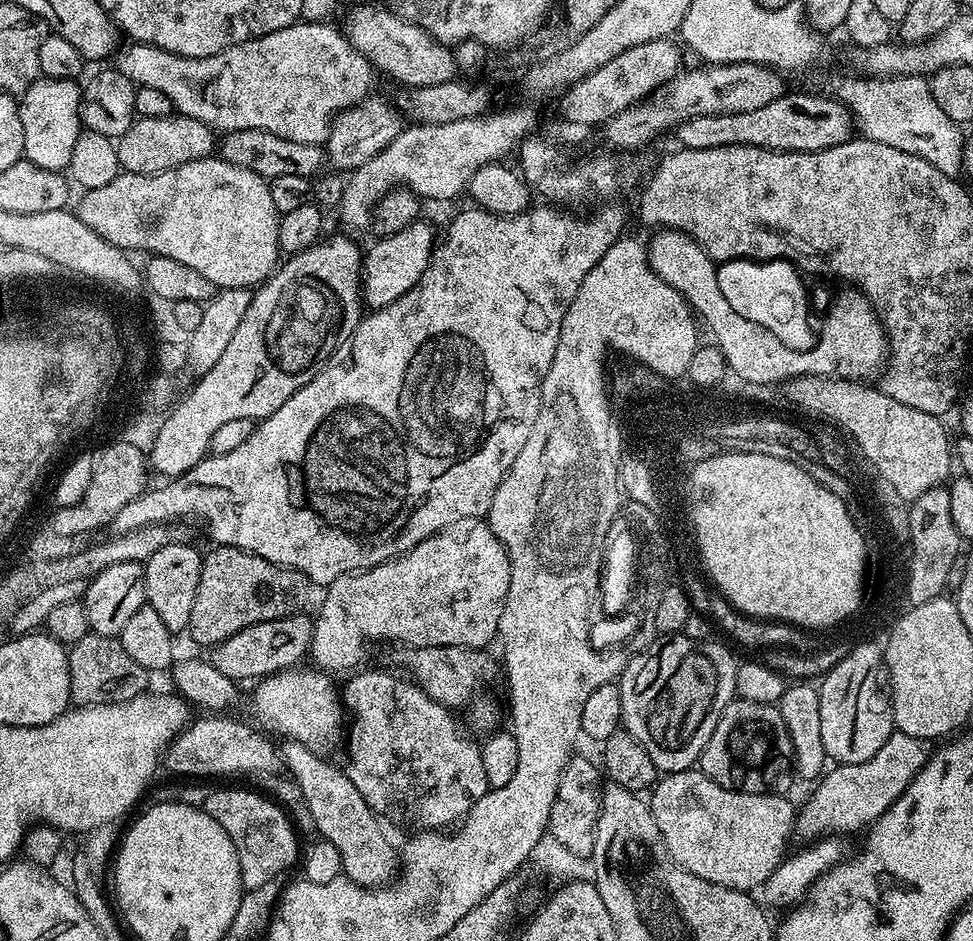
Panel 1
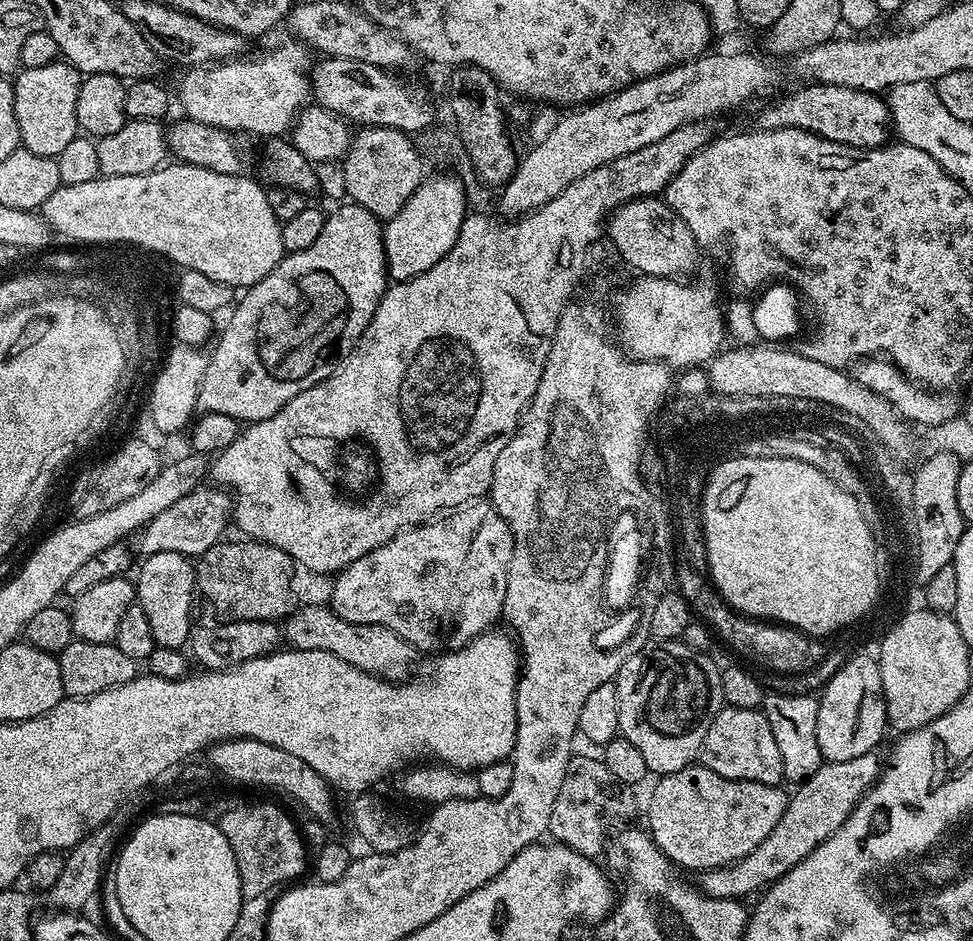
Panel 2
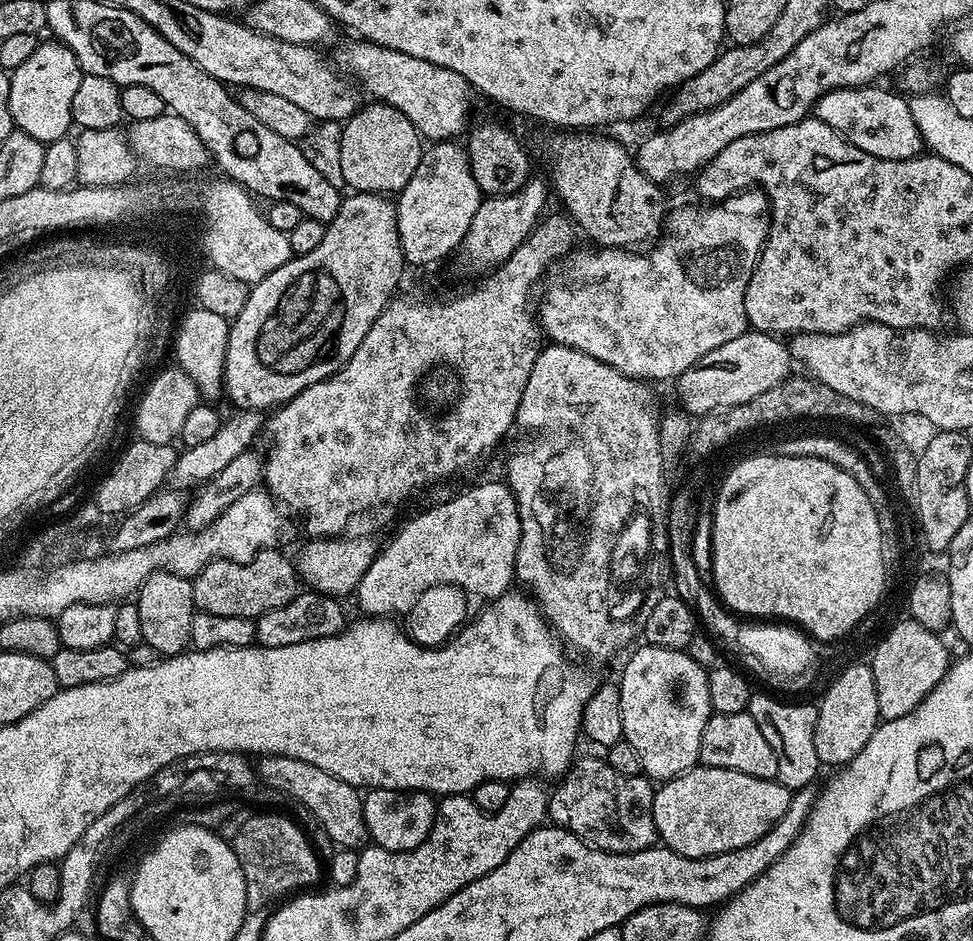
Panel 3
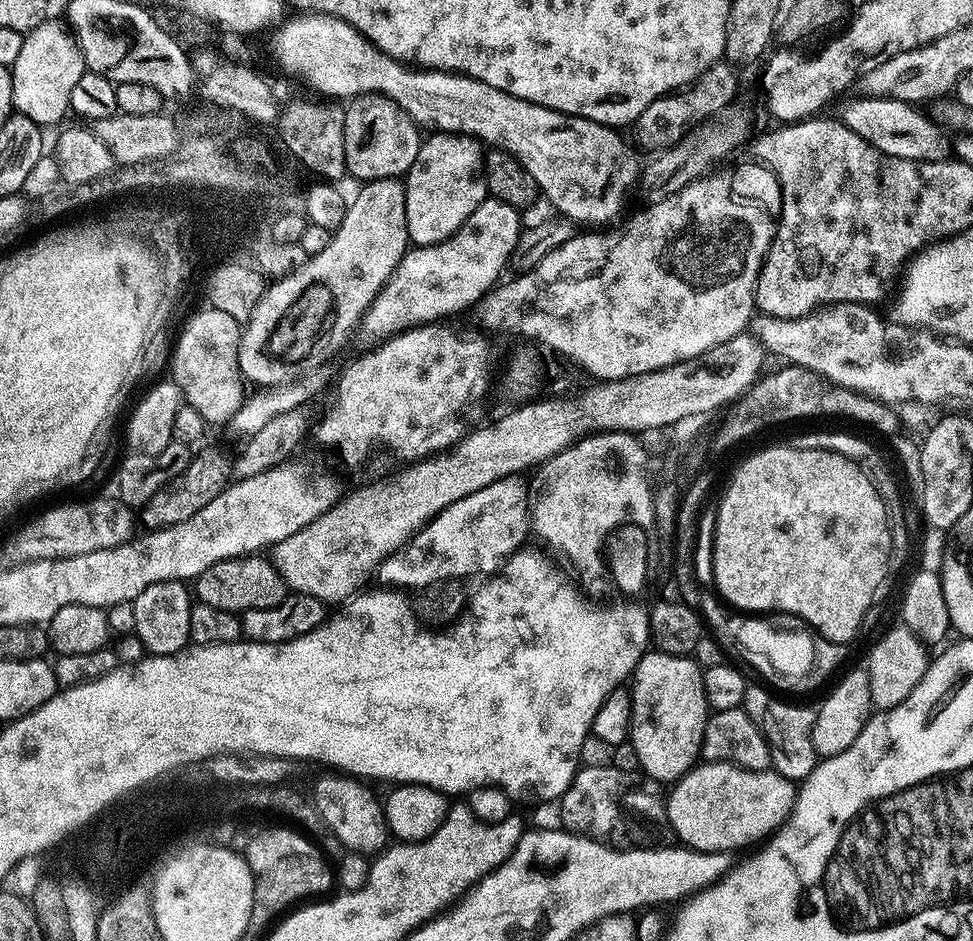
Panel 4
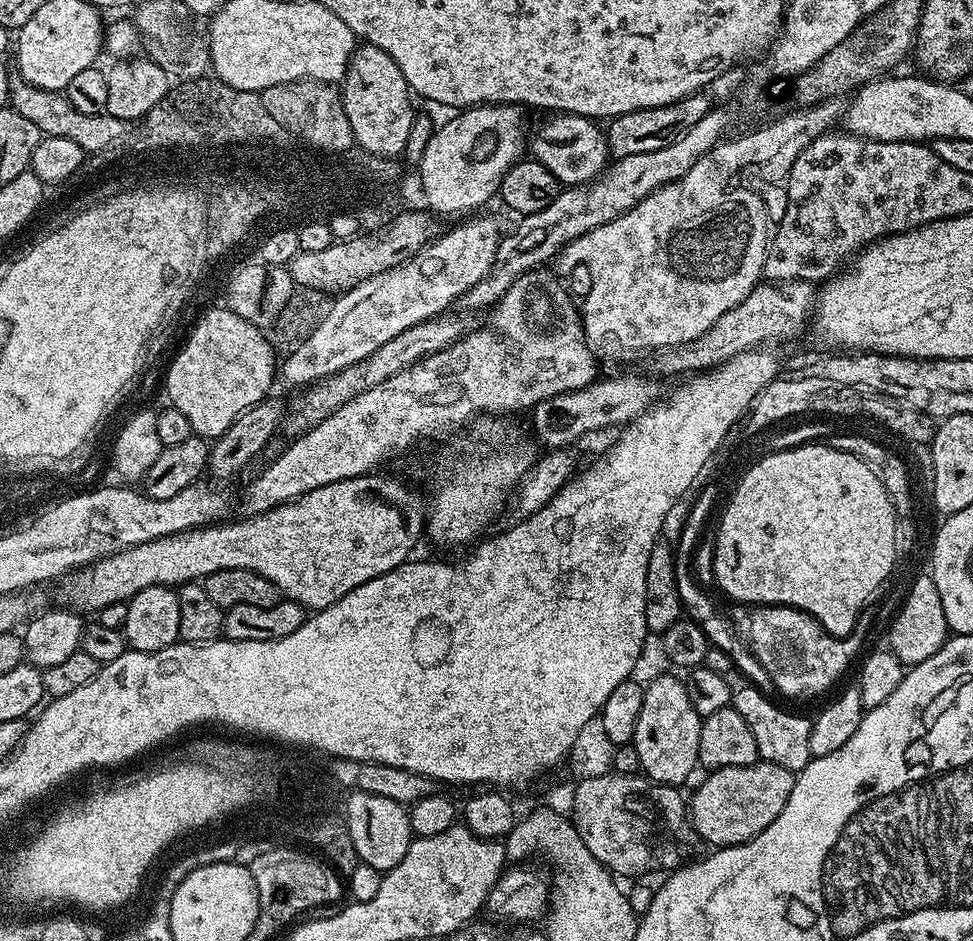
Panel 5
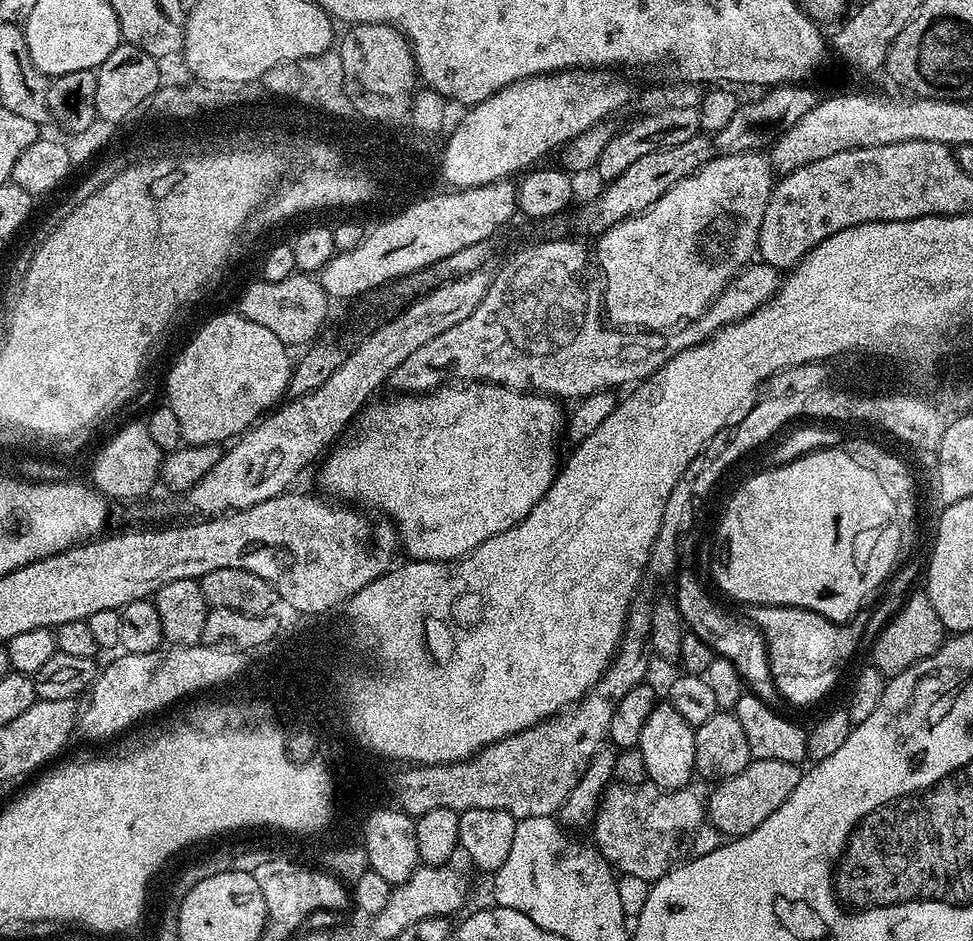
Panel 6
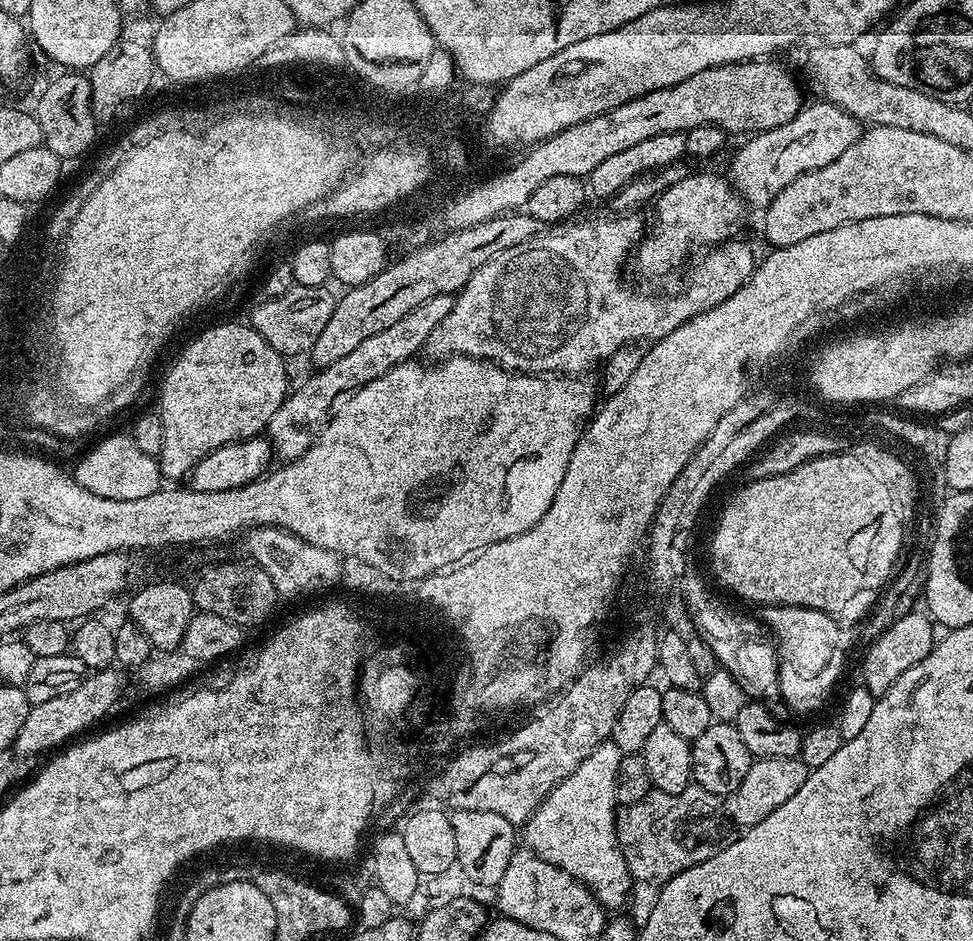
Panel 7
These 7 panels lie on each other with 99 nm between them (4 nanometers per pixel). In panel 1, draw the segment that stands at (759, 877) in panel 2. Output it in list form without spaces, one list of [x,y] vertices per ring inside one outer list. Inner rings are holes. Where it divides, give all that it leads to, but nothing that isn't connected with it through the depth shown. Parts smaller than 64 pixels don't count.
[[[894,730],[888,741],[882,746],[882,750],[878,750],[878,754],[874,754],[874,758],[866,758],[866,762],[857,764],[836,764],[829,767],[815,781],[816,789],[813,790],[812,797],[805,802],[804,809],[801,807],[797,811],[794,825],[795,835],[801,836],[804,842],[815,842],[821,838],[831,837],[833,834],[840,834],[836,832],[856,832],[859,828],[864,827],[867,829],[875,824],[876,819],[884,814],[893,802],[909,788],[912,781],[926,766],[929,755],[929,741]]]

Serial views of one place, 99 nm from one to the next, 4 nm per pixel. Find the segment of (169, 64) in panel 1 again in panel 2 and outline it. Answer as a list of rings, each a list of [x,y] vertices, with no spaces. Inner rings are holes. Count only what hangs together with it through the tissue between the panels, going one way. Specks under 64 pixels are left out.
[[[291,42],[292,44],[284,44],[281,48],[272,48],[269,52],[264,52],[261,56],[248,56],[243,58],[233,58],[223,62],[217,62],[207,66],[192,66],[187,69],[188,72],[180,80],[180,100],[178,96],[178,104],[184,107],[183,115],[190,120],[197,120],[203,124],[209,124],[215,128],[226,128],[233,134],[241,134],[240,132],[253,132],[256,136],[264,136],[263,138],[280,138],[285,135],[293,127],[294,121],[297,119],[301,108],[305,107],[310,100],[310,73],[314,67],[313,53],[309,51],[305,45],[299,42]]]

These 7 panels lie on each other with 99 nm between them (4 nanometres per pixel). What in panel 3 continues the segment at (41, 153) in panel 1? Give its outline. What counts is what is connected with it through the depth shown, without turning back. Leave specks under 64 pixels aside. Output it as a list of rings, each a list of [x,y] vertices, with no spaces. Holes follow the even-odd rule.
[[[48,38],[45,44],[44,41],[37,43],[34,54],[10,72],[8,105],[13,125],[19,131],[30,134],[30,138],[38,138],[38,142],[45,146],[65,139],[69,135],[68,128],[73,127],[74,94],[78,91],[81,75],[80,64],[66,44],[55,38]]]

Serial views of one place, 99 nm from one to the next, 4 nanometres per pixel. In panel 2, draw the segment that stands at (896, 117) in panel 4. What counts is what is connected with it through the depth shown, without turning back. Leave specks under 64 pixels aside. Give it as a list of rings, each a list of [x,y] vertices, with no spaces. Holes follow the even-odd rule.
[[[805,83],[804,88],[781,100],[773,99],[760,112],[759,127],[763,131],[779,128],[797,128],[813,132],[823,140],[845,144],[851,148],[882,148],[890,136],[890,117],[888,105],[875,92],[854,90],[850,86],[833,84]],[[776,100],[776,101],[775,101]],[[885,139],[885,140],[884,140]]]

